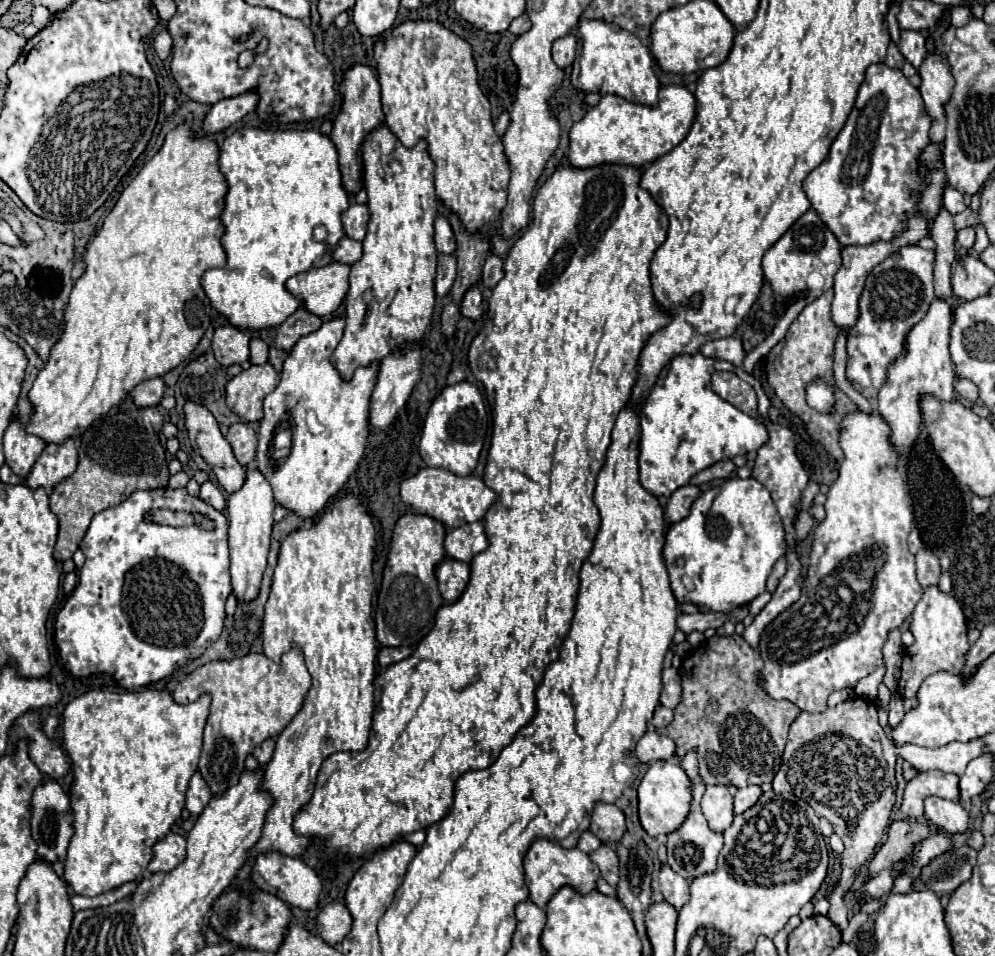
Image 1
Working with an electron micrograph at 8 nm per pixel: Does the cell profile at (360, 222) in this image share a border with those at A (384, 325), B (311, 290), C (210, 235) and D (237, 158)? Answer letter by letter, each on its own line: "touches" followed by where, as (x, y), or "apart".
A: touches (368, 221)
B: apart
C: apart
D: touches (341, 218)

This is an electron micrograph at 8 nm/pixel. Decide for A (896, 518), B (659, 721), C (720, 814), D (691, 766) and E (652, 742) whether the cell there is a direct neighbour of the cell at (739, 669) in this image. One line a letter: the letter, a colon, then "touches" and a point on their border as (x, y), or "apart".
A: touches (765, 691)
B: touches (671, 720)
C: touches (718, 783)
D: touches (696, 760)
E: touches (672, 740)

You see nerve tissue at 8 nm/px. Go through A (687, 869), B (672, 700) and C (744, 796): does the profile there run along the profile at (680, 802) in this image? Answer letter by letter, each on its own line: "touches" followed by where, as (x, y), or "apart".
A: touches (681, 822)
B: apart
C: apart

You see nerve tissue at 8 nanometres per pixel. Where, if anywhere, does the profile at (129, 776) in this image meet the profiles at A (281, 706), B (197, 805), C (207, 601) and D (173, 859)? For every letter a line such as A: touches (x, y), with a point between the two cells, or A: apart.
A: touches (205, 722)
B: touches (186, 789)
C: touches (133, 690)
D: touches (152, 851)

